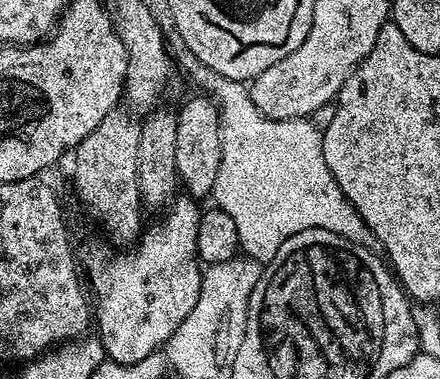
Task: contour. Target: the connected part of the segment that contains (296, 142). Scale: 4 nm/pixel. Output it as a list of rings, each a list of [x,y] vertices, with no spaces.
[[[183,37],[170,40],[167,44],[177,67],[182,67],[187,76],[200,86],[199,91],[215,103],[219,112],[222,158],[219,160],[218,173],[215,176],[212,200],[215,200],[213,203],[217,209],[226,212],[234,222],[235,228],[238,229],[241,251],[247,257],[255,259],[258,263],[267,264],[286,239],[310,228],[334,232],[335,235],[373,252],[379,249],[377,237],[370,231],[369,225],[362,220],[338,188],[322,151],[324,133],[311,119],[291,118],[290,121],[275,121],[273,118],[262,117],[249,98],[245,83],[231,81],[212,68],[207,68],[206,64],[187,47]]]

